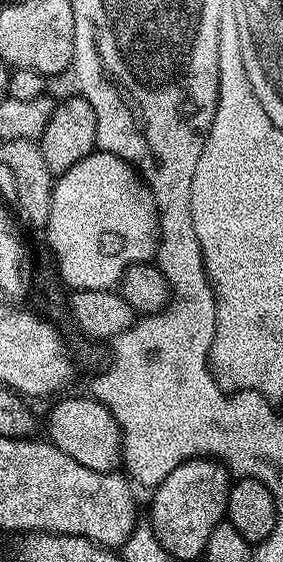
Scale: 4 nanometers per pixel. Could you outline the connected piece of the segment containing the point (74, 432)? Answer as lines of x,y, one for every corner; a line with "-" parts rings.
91,395
68,396
65,400
57,399
48,412
47,439
62,454
70,454
74,462
86,466
86,470
98,472
114,472
121,467
122,453
124,451
124,434
106,404

